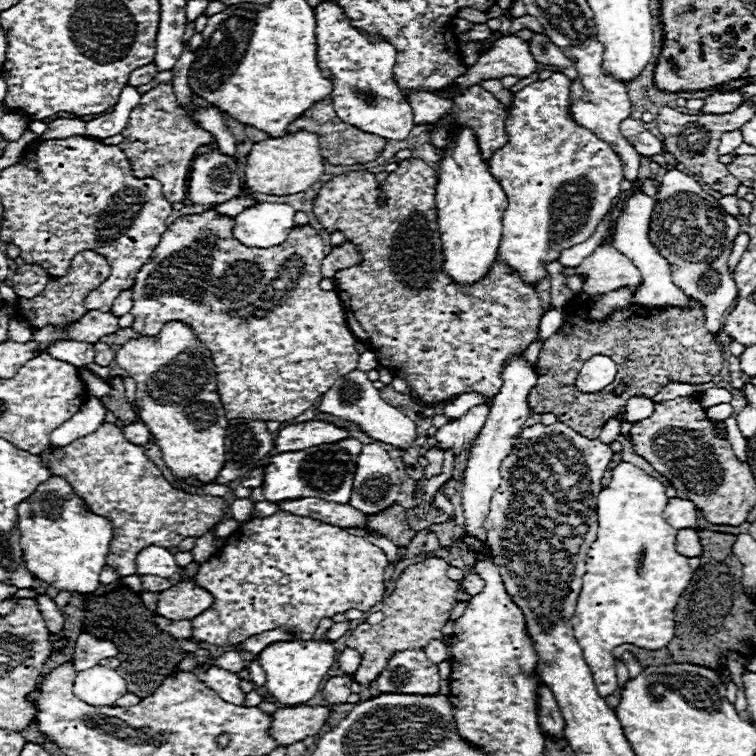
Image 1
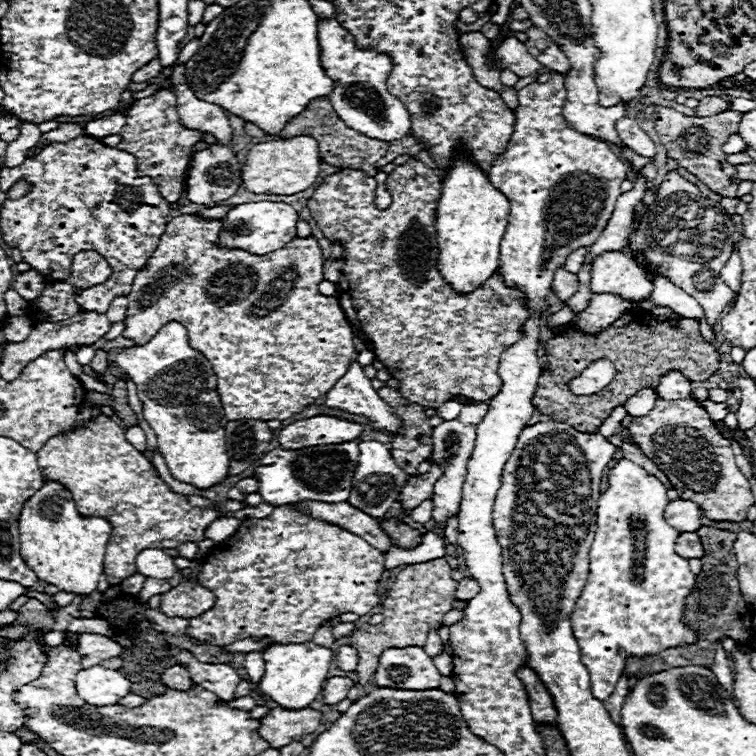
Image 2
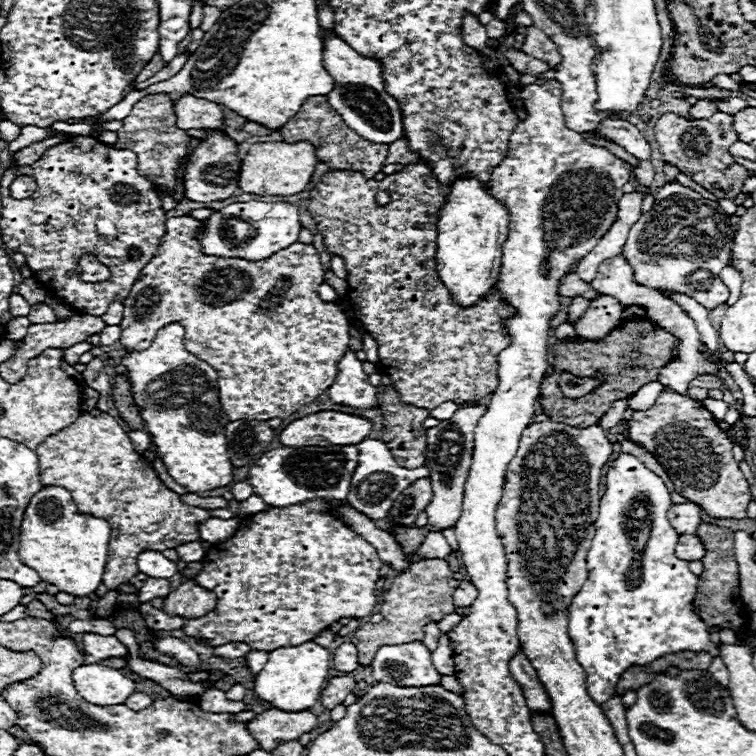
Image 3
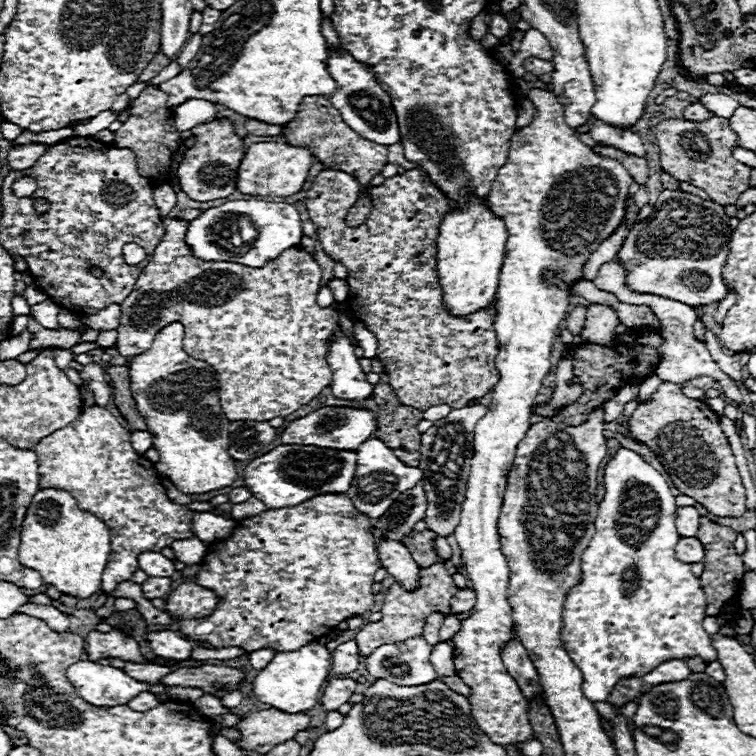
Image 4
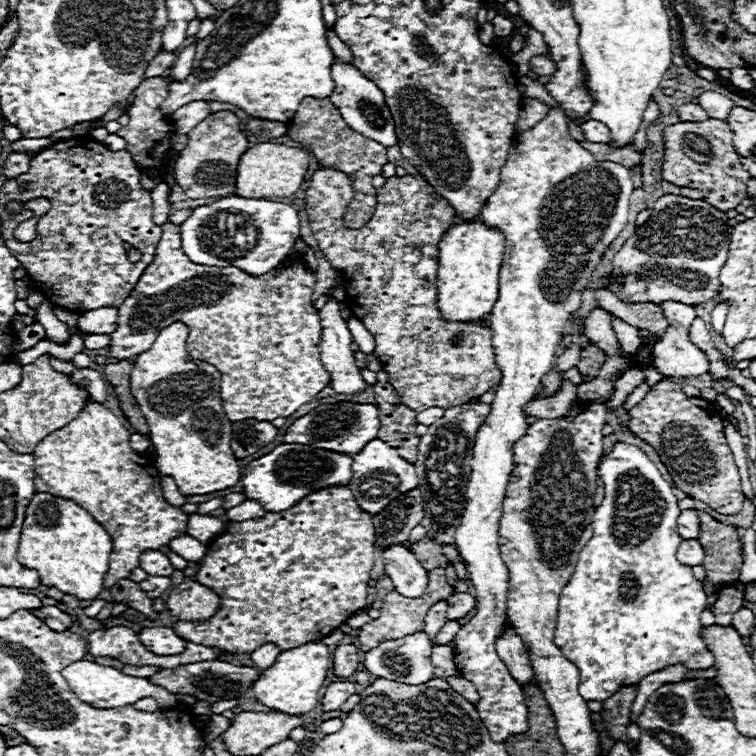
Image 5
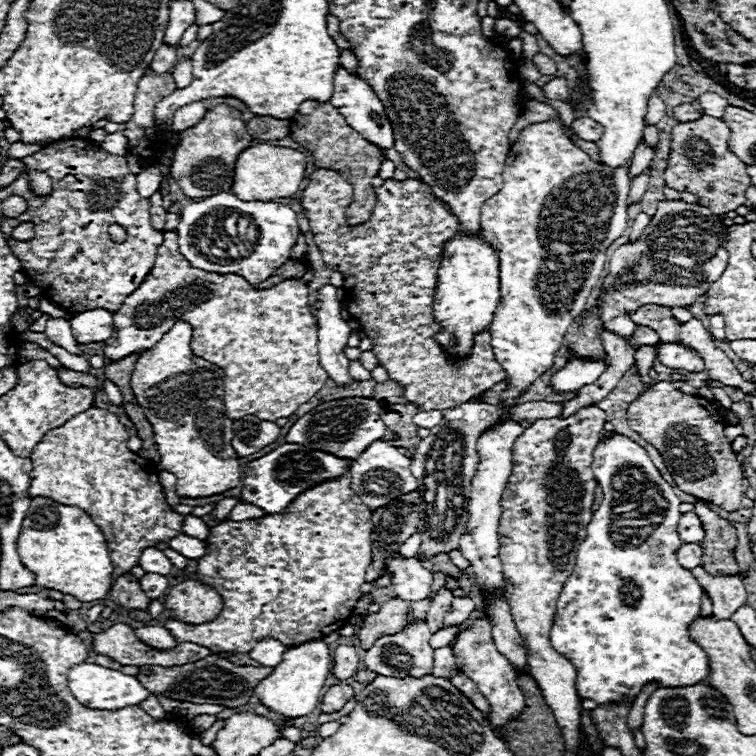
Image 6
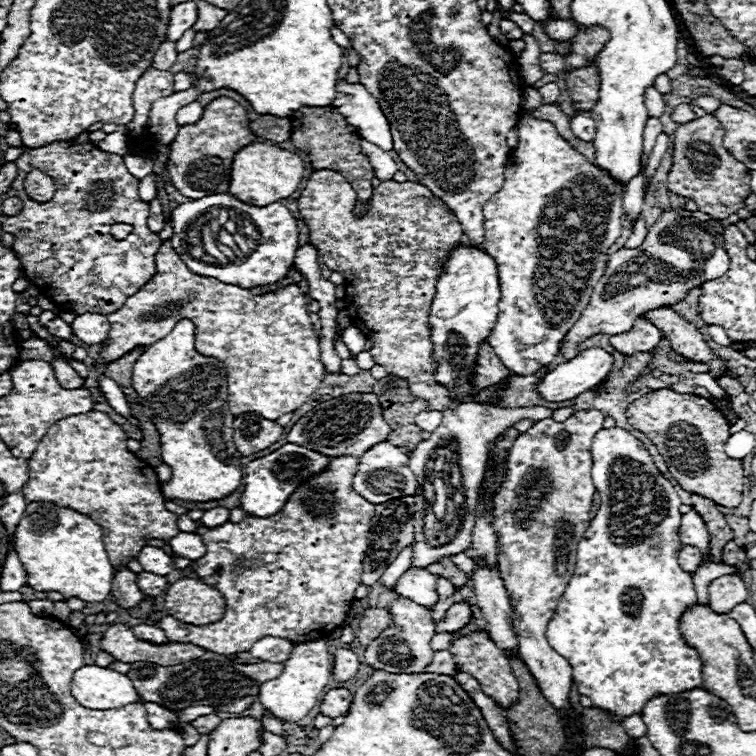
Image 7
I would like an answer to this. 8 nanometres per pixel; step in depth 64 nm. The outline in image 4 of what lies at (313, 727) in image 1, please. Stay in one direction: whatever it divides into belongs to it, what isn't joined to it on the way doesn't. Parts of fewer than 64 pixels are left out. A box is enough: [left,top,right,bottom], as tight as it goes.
[234,708,310,754]

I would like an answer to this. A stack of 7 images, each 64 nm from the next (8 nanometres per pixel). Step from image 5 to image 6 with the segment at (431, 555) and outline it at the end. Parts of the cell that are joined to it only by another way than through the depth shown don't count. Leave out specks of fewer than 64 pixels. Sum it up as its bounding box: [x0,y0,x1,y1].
[422,554,460,580]

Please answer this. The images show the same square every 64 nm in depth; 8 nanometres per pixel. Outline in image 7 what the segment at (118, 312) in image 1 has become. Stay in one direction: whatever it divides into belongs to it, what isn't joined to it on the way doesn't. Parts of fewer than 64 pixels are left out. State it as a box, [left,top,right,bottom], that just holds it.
[72,314,108,344]

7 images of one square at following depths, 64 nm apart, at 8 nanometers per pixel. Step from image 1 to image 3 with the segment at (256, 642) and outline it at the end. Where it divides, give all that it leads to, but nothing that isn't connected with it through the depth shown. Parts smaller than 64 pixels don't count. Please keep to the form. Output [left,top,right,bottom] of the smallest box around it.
[214,644,250,660]

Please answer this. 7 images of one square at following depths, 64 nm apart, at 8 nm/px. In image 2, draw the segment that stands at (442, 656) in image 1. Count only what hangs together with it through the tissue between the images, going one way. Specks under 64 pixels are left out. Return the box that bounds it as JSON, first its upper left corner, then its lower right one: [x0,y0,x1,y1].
[424,630,442,658]

